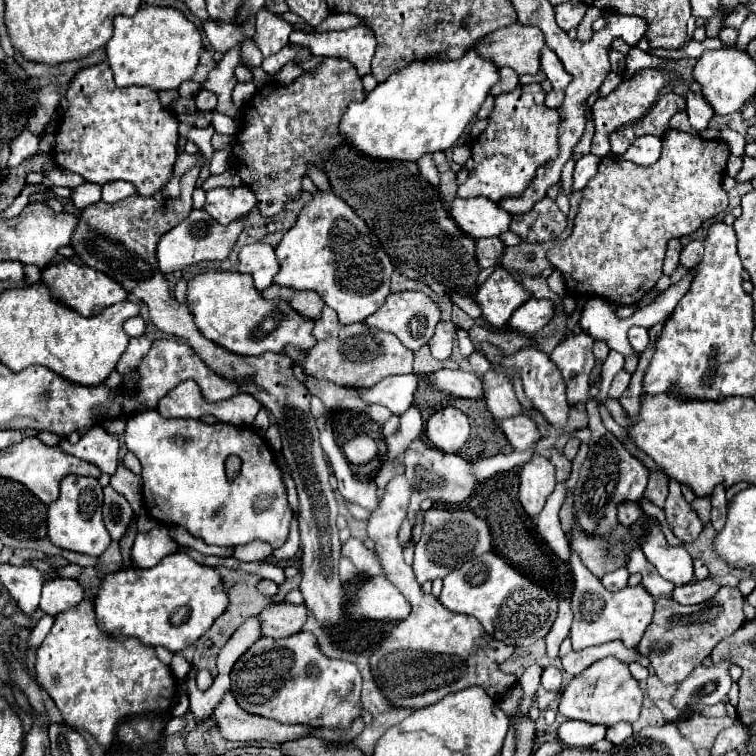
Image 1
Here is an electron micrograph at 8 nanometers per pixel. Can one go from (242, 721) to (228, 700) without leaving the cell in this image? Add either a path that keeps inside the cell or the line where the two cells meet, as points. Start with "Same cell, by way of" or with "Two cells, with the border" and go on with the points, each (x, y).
Same cell, by way of (234, 711)

